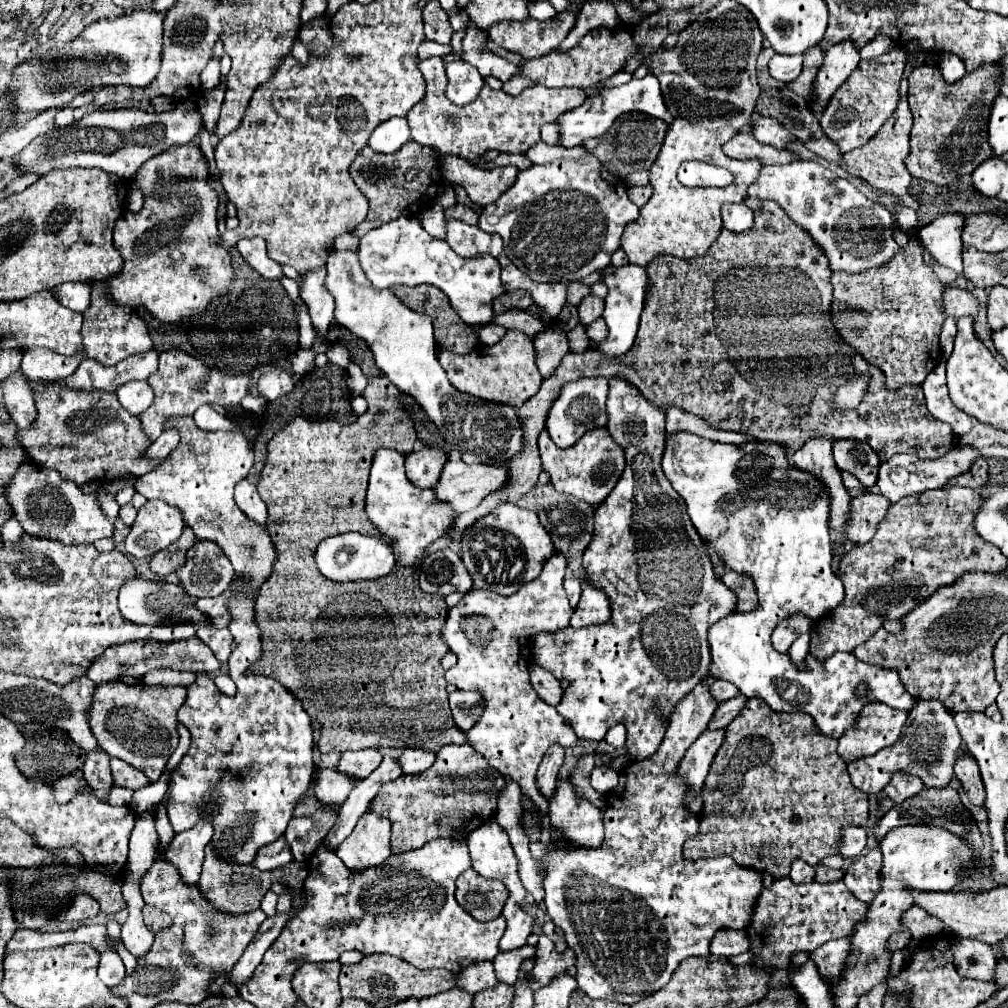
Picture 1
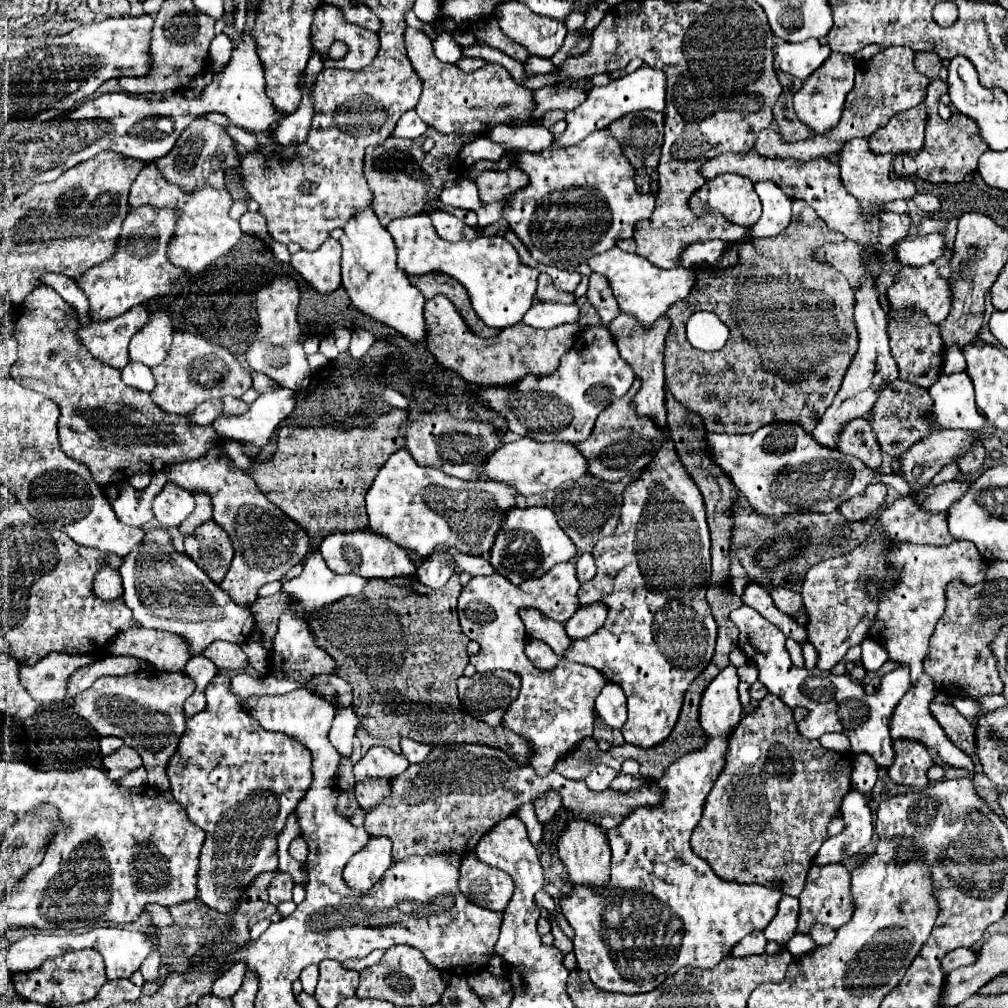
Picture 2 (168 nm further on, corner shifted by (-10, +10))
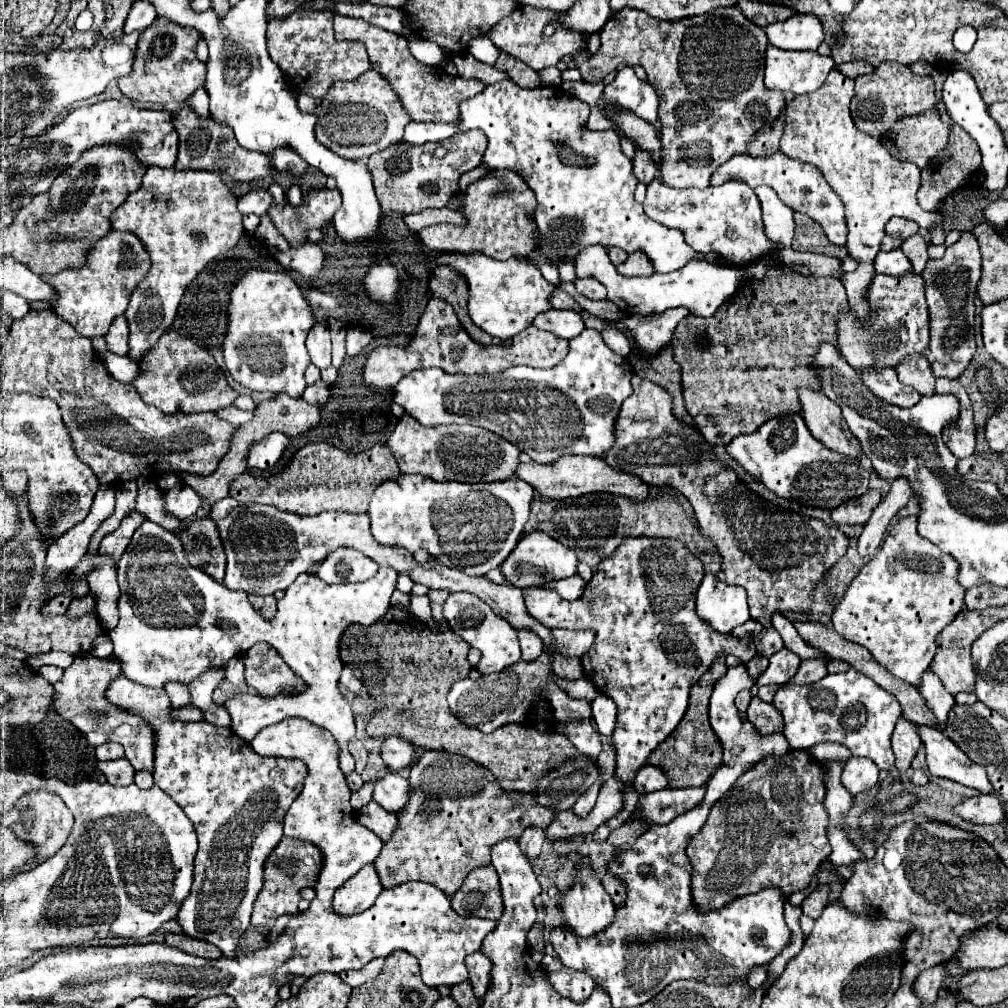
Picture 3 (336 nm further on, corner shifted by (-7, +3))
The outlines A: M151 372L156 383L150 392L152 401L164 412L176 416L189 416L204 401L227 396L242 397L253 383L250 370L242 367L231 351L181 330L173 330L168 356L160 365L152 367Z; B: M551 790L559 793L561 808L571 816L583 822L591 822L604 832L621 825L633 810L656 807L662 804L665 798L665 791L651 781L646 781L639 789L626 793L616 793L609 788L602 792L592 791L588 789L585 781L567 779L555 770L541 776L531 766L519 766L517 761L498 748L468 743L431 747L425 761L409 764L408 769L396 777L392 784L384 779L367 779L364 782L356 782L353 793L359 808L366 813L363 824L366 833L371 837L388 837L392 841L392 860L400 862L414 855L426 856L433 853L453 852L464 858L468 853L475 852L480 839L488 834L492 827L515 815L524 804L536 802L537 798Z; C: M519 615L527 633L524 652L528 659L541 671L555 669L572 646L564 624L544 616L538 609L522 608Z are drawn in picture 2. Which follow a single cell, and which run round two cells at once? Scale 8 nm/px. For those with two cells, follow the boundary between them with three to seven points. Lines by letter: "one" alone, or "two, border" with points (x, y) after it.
A: one
B: two, border (391, 784), (390, 792), (386, 798), (374, 808), (365, 812)
C: two, border (527, 638), (533, 637), (541, 640), (560, 657)

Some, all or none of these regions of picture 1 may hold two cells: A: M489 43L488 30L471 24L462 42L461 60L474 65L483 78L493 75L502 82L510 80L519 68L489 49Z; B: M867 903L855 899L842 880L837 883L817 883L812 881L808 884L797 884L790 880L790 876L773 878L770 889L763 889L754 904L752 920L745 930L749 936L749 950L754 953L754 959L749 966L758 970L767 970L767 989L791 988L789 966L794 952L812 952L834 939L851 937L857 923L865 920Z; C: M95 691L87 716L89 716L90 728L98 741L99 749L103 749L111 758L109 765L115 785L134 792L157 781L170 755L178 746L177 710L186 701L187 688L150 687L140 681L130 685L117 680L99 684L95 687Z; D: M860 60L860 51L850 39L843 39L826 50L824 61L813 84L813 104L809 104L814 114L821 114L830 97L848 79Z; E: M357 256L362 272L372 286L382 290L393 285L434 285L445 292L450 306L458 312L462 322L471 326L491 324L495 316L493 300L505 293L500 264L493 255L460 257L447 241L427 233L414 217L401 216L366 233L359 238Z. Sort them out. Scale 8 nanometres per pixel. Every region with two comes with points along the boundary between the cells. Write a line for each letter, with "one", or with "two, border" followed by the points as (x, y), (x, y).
A: one
B: one
C: two, border (110, 757), (120, 758), (139, 769), (151, 782)
D: one
E: one

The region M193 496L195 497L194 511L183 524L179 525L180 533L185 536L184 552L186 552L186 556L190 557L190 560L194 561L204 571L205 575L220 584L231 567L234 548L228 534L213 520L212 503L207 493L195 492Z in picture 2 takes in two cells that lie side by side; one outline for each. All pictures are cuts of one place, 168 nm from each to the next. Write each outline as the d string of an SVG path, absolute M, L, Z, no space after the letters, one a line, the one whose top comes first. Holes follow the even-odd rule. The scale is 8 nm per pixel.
M195 492L193 496L195 497L194 511L183 524L179 525L179 531L184 536L194 533L195 529L205 521L213 519L212 503L207 493Z
M213 519L205 521L194 533L185 536L184 552L217 584L226 576L234 558L230 537Z

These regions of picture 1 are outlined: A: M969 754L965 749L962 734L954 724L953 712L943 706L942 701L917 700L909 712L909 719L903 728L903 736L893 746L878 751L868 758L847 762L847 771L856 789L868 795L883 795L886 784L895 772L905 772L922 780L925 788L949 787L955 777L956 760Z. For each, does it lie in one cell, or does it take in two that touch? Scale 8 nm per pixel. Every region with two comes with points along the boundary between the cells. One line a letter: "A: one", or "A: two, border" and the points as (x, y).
A: one

